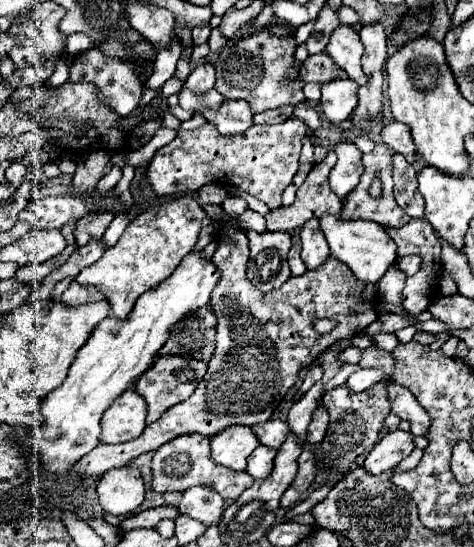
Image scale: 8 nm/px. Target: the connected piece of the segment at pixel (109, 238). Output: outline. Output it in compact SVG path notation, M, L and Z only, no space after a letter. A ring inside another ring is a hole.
M117 214L117 218L111 222L111 226L107 228L107 232L103 234L105 250L107 250L107 248L111 248L111 246L119 240L119 236L121 236L121 234L123 234L123 230L127 228L127 224L129 224L129 214Z

